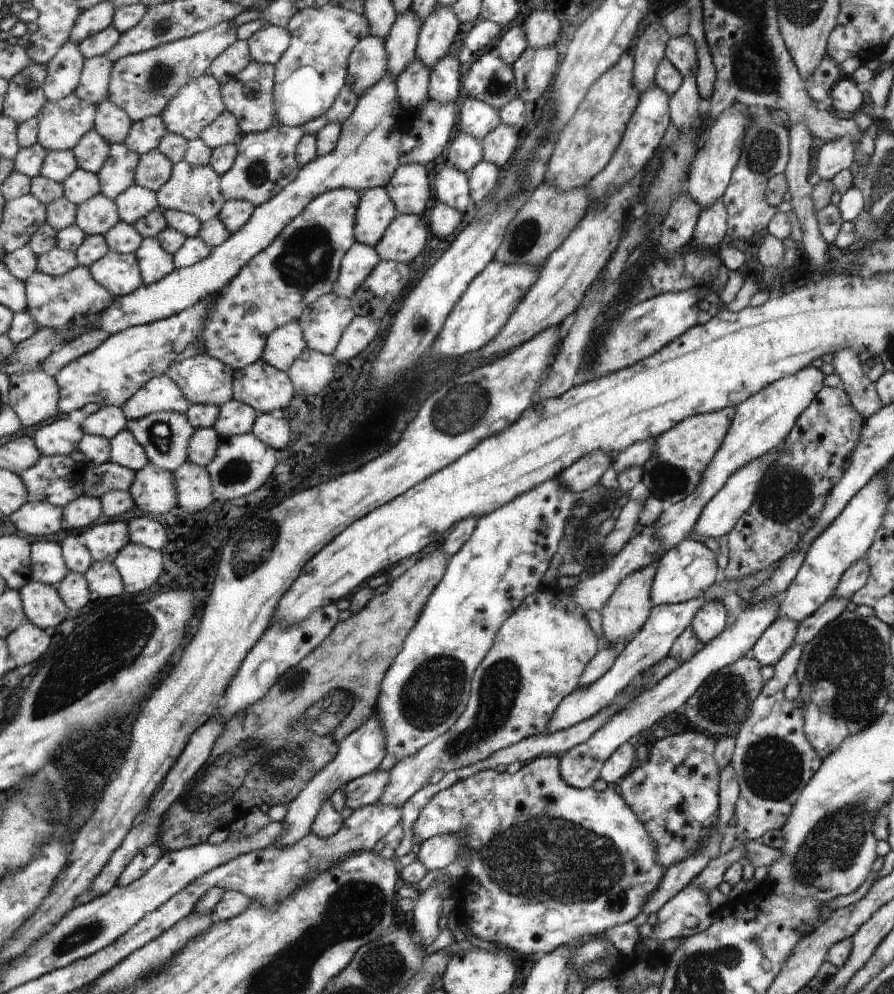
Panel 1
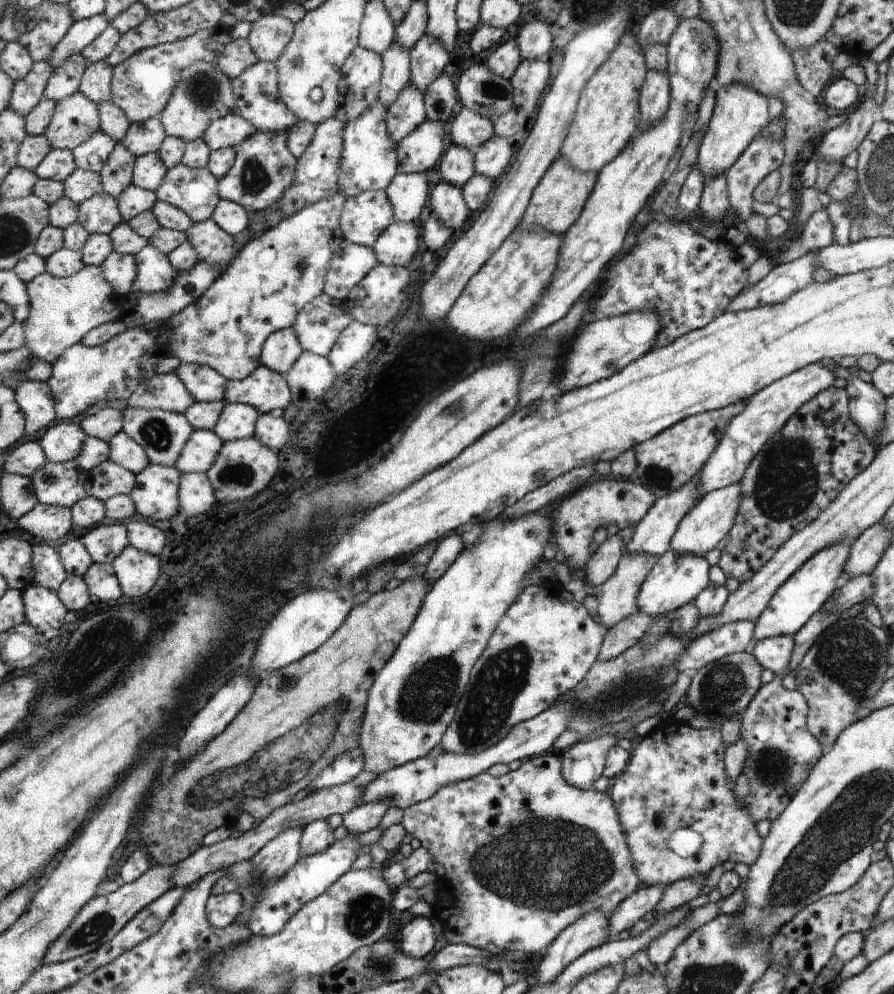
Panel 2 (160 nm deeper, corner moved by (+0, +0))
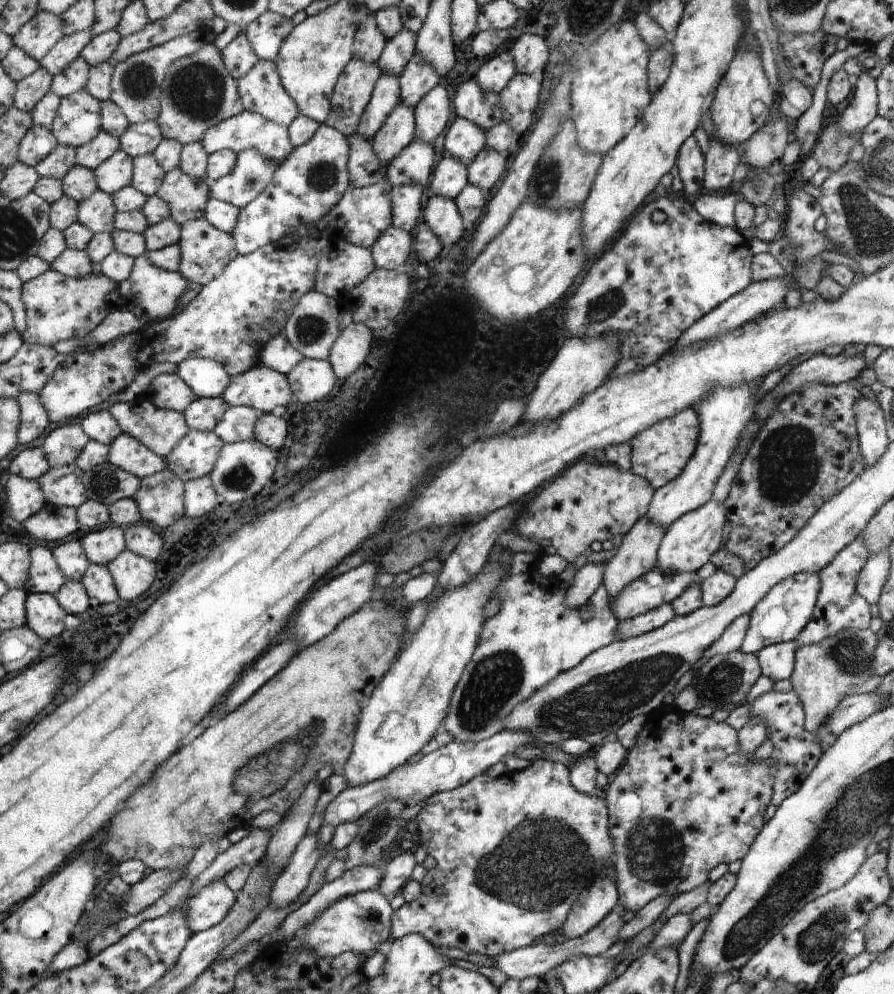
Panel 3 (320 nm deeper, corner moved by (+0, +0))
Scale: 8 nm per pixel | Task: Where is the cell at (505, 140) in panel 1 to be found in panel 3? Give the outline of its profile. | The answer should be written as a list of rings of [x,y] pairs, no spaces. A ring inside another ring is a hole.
[[[486,146],[467,168],[469,184],[474,184],[481,190],[490,190],[502,178],[504,168],[506,168],[506,160],[500,152]]]

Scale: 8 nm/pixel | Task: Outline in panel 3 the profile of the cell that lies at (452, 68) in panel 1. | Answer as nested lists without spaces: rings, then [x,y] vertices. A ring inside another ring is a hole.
[[[443,82],[432,88],[414,109],[417,116],[416,139],[435,144],[450,122],[450,98]]]

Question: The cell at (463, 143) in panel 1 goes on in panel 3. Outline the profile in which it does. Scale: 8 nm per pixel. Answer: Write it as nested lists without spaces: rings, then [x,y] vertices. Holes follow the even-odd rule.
[[[445,153],[437,170],[434,170],[433,181],[427,190],[429,196],[442,196],[455,200],[467,185],[469,185],[469,171],[466,164]]]

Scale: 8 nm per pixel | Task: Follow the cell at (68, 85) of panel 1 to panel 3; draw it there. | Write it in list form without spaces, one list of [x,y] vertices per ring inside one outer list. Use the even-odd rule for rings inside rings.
[[[83,57],[78,58],[65,72],[55,77],[53,90],[60,97],[72,97],[89,86],[93,66]]]

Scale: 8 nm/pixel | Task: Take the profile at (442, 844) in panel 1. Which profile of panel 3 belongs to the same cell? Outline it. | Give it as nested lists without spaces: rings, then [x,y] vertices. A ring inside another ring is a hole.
[[[413,851],[396,856],[386,870],[378,884],[378,891],[385,898],[395,898],[412,877],[412,872],[417,865]]]

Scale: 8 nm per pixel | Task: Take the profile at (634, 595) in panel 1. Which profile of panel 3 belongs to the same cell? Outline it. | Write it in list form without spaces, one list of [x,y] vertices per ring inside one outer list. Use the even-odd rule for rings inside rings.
[[[646,517],[642,522],[638,522],[638,526],[633,528],[634,530],[630,530],[630,534],[624,536],[624,541],[618,547],[618,552],[615,553],[614,558],[604,567],[603,584],[609,594],[609,602],[614,602],[614,598],[620,596],[630,583],[649,573],[658,564],[658,550],[664,540],[667,529],[650,522]]]

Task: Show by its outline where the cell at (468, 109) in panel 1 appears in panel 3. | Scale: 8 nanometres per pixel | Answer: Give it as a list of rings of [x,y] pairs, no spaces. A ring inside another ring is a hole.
[[[458,116],[446,132],[445,153],[454,156],[458,162],[466,164],[467,168],[485,149],[487,137],[487,132],[482,130],[478,124]]]

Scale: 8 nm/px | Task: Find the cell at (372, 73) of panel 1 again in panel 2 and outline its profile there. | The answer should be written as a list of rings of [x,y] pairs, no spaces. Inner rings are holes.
[[[358,46],[349,55],[344,65],[344,76],[341,78],[339,86],[340,106],[337,110],[337,117],[342,124],[358,118],[364,110],[368,110],[379,98],[381,80],[382,80],[382,58],[380,54]]]

